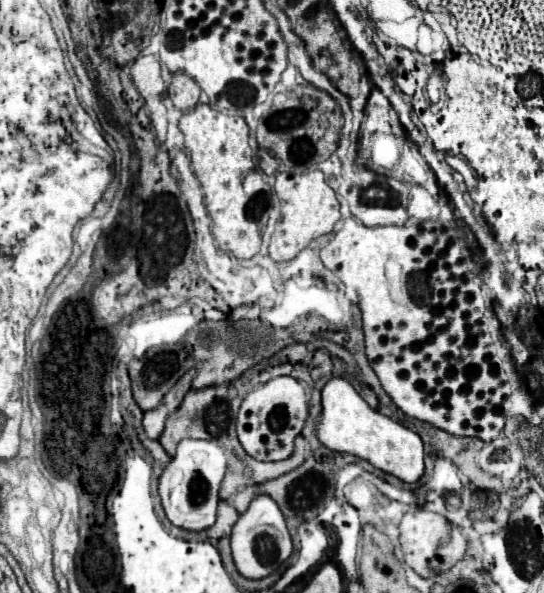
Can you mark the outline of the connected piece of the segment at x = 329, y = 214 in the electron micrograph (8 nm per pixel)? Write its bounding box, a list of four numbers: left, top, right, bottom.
[270,170,340,262]

